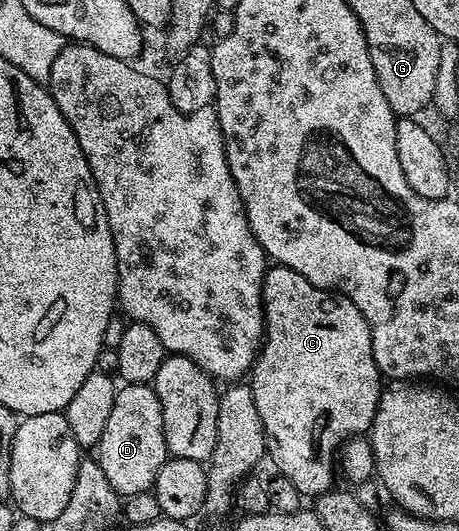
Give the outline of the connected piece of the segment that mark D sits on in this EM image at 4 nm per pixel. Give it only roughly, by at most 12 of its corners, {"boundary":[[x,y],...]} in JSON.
{"boundary":[[124,384],[98,447],[120,496],[146,492],[170,455],[162,404]]}

